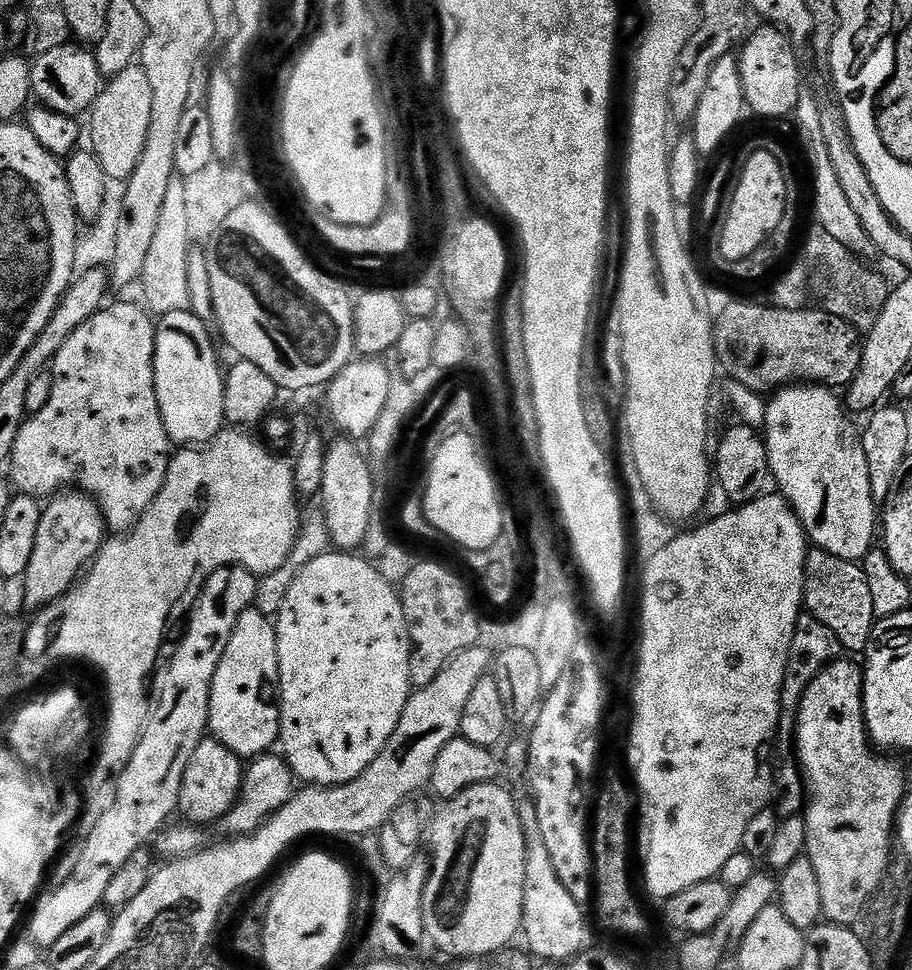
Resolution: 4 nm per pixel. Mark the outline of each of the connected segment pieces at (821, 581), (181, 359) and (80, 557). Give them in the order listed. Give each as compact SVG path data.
M813 547L809 551L804 567L804 608L807 615L818 618L822 626L834 630L834 638L838 638L845 653L863 653L867 649L872 637L872 626L878 618L874 614L874 598L870 598L870 582L866 582L864 569L857 561L843 560L834 554L823 552L821 548Z
M175 312L159 317L156 324L156 349L154 350L154 382L158 394L158 410L166 426L166 434L176 446L203 446L209 444L225 427L224 377L220 360L212 345L213 333L193 312Z
M65 490L51 497L43 505L34 554L30 554L30 566L26 566L22 577L25 602L35 610L43 610L63 600L104 547L104 532L104 515L88 493Z

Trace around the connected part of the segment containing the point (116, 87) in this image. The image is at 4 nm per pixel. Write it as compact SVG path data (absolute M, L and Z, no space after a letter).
M143 66L122 70L101 87L90 109L90 151L98 158L109 181L126 182L134 174L138 158L142 158L142 150L146 150L146 134L150 134L150 110L153 106L154 94L150 90L150 78L146 78Z

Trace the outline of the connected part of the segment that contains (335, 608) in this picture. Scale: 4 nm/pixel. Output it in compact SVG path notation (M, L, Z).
M329 550L322 553L314 562L299 569L280 604L280 613L274 616L276 637L278 638L278 670L280 671L280 739L279 747L282 755L292 769L292 775L297 781L308 786L335 788L338 784L345 784L358 778L382 754L386 742L394 734L398 722L402 718L402 710L410 707L410 697L414 692L410 662L412 661L412 643L408 633L408 623L404 617L404 607L400 601L400 593L392 584L369 562L363 555L349 554L347 551Z

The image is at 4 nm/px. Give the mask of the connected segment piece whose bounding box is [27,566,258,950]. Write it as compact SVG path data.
M239 566L218 570L209 576L204 584L200 599L196 601L187 617L188 629L184 632L184 641L177 646L176 653L173 654L172 661L164 672L164 681L160 684L160 705L157 708L155 705L154 711L149 715L142 738L126 770L120 775L114 806L105 814L102 822L98 822L98 826L94 826L94 830L83 837L79 845L80 857L78 866L74 866L74 874L70 874L70 878L66 878L62 886L52 888L49 896L41 895L35 901L34 911L31 913L32 921L30 921L31 916L27 921L28 932L44 947L44 950L51 949L52 944L58 942L68 930L74 930L74 926L78 926L82 918L86 918L93 910L104 904L106 886L110 886L114 874L118 874L118 869L130 859L130 854L134 854L134 850L151 845L157 833L169 823L167 820L171 818L172 811L175 813L179 809L186 766L190 766L190 758L194 758L194 750L198 750L198 746L206 739L208 732L210 690L214 682L214 670L218 670L218 662L222 662L222 654L226 654L226 646L230 643L230 634L234 634L234 626L238 626L238 618L242 618L244 611L257 603L256 584L258 584L258 577L250 570Z

